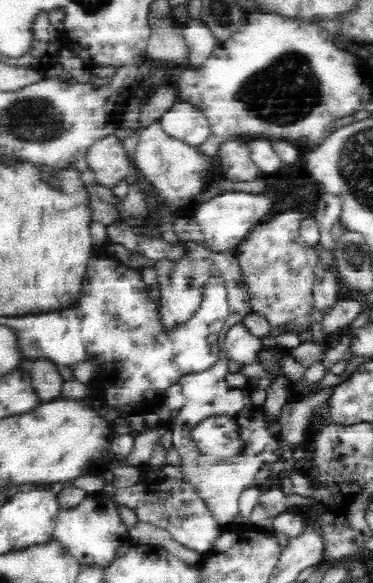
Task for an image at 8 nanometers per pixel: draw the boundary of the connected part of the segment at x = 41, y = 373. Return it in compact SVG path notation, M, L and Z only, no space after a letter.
M46 357L30 362L28 373L36 393L40 395L40 402L45 403L58 398L62 385L65 383L60 371L60 367L52 359Z

